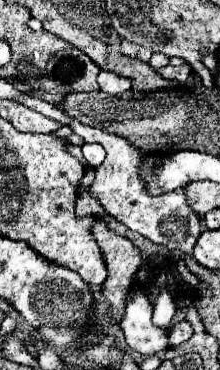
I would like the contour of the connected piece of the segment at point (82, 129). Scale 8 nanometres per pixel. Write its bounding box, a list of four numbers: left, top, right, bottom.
[68,119,202,253]

